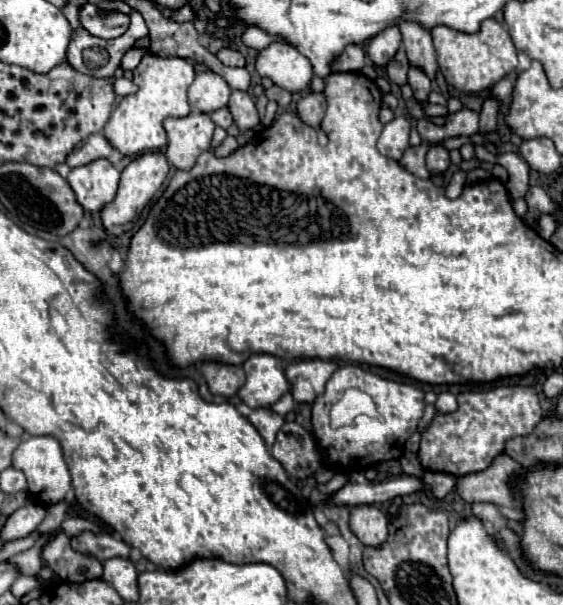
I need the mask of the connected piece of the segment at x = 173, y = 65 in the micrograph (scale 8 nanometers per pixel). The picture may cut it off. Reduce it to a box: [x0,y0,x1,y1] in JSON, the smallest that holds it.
[103,54,195,156]

